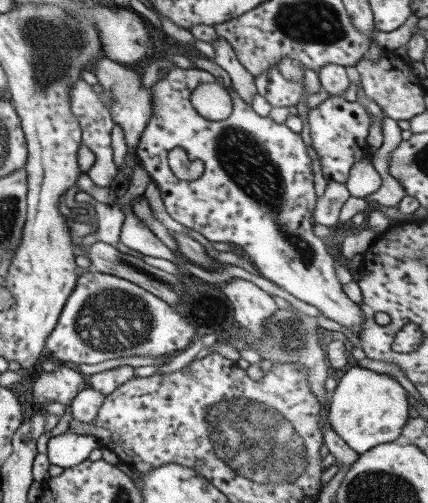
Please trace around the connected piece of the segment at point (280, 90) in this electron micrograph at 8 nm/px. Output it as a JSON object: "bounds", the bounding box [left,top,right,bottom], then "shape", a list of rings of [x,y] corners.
{"bounds":[255,65,304,108],"shape":[[[272,65],[265,73],[255,77],[257,92],[272,108],[295,106],[304,95],[304,79],[298,82],[284,78],[278,65]]]}

